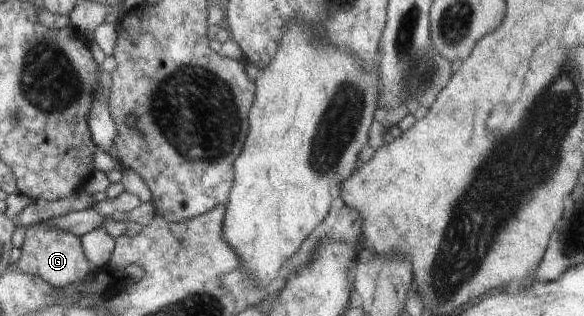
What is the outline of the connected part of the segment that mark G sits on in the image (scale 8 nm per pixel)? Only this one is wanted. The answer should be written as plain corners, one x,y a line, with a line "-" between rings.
44,221
27,227
24,244
20,249
22,256
16,263
16,269
42,277
42,280
50,283
54,288
62,288
78,280
84,281
91,270
94,270
94,266
86,258
79,236
54,229

